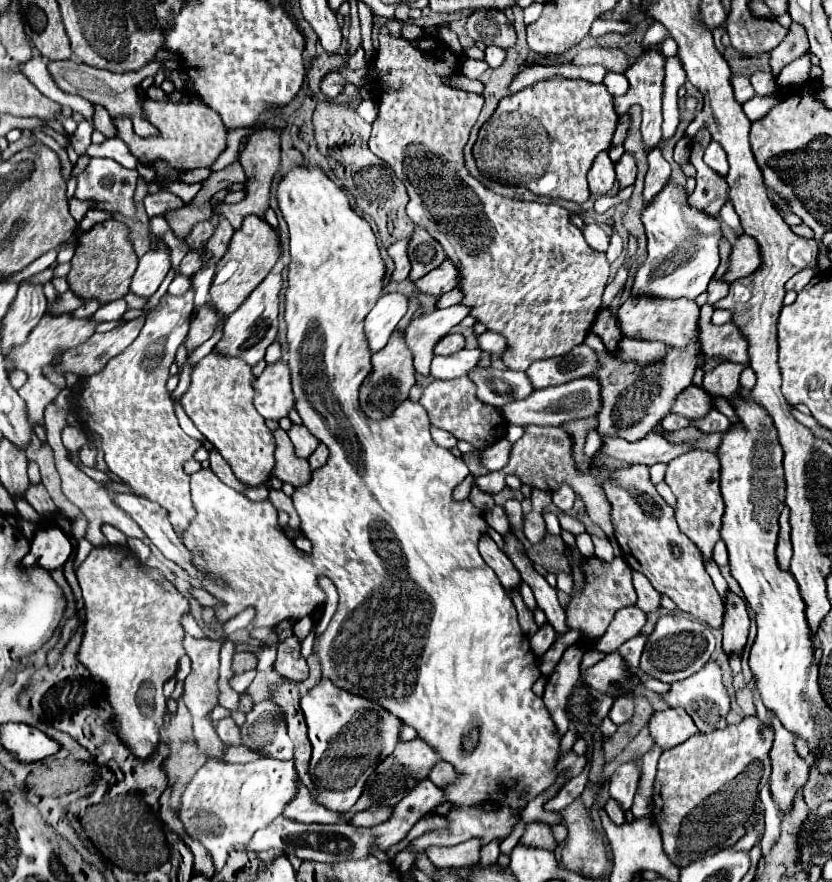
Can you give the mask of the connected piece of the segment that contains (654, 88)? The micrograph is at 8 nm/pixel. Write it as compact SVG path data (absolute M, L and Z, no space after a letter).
M654 48L646 50L634 66L630 66L624 76L628 78L630 82L630 90L626 92L626 96L620 96L614 100L614 106L616 106L616 112L618 114L624 114L632 104L640 104L642 106L642 126L640 126L640 132L642 132L642 148L646 152L654 150L662 138L660 134L660 126L662 126L662 84L664 84L664 56L660 52L656 52Z

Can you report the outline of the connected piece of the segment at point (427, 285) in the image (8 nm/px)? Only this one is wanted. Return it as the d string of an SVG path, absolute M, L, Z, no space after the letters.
M444 260L442 266L434 268L432 272L428 272L426 276L422 276L420 280L414 282L418 292L432 294L432 296L440 296L444 292L450 292L456 284L458 284L458 270L450 260Z

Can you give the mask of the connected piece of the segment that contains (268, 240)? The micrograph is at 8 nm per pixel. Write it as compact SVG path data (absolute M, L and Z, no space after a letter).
M248 216L244 220L242 228L234 232L226 254L216 264L216 273L212 286L210 286L210 302L208 304L218 314L230 316L232 312L236 312L242 306L242 302L266 278L266 274L270 274L270 270L272 270L272 266L276 264L278 258L280 258L278 234L270 228L268 222L264 222L264 220L256 218L256 216Z

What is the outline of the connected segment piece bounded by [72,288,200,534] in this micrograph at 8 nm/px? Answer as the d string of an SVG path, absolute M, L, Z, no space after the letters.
M190 288L184 296L170 296L164 294L160 298L160 304L148 312L146 324L140 332L140 336L132 342L130 348L126 348L122 354L112 358L98 374L92 374L90 378L82 380L82 390L74 392L72 406L76 414L80 416L82 426L100 436L104 460L112 474L116 474L124 484L128 484L138 496L146 496L154 502L158 502L162 508L170 512L170 520L174 524L174 530L178 534L184 534L190 520L194 518L196 510L190 500L190 476L184 472L184 462L194 456L194 452L200 448L200 442L190 438L178 424L178 418L172 408L170 394L166 390L168 382L168 370L170 364L176 358L176 352L180 344L184 342L190 320L194 312L194 288Z

